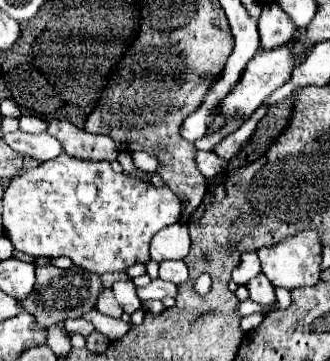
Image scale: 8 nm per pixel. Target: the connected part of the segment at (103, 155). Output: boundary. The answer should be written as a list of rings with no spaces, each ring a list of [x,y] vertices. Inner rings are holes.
[[[51,121],[47,131],[57,137],[63,145],[63,149],[79,159],[87,161],[115,161],[117,159],[117,147],[111,137],[107,135],[93,135],[87,133],[69,121]]]

